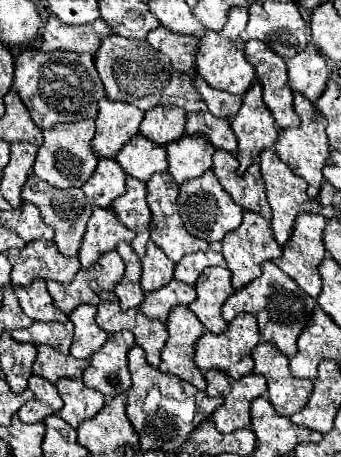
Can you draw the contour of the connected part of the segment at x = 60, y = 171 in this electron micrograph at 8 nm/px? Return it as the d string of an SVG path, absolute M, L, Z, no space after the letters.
M79 121L79 123L61 123L53 129L43 131L45 143L39 147L35 161L35 175L47 181L53 187L81 187L95 171L97 157L91 149L91 139L95 135L95 121Z

